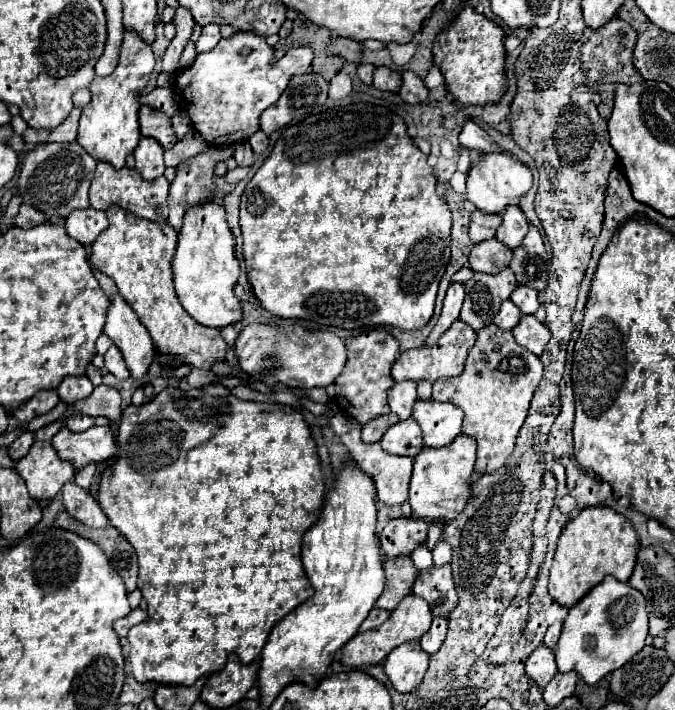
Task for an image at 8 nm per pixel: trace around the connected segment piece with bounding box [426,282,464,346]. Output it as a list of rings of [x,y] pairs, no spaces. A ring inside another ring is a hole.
[[[454,282],[450,284],[448,292],[446,292],[446,298],[444,298],[444,306],[442,306],[442,314],[436,322],[436,326],[432,328],[430,336],[426,338],[426,344],[432,346],[438,342],[440,334],[448,330],[448,326],[452,326],[452,322],[460,316],[460,308],[462,308],[462,300],[464,300],[464,286],[460,282]]]

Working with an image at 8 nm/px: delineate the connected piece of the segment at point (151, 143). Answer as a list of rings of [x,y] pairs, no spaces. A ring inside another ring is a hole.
[[[142,138],[138,142],[138,146],[134,150],[134,158],[136,158],[136,170],[140,172],[142,178],[154,180],[164,174],[166,166],[164,166],[162,154],[164,154],[164,150],[154,138]]]

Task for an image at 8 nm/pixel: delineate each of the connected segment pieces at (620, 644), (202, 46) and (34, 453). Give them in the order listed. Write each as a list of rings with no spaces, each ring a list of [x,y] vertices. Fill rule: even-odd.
[[[612,576],[596,584],[576,606],[568,608],[564,628],[556,646],[558,672],[576,670],[586,684],[596,684],[608,672],[620,668],[644,648],[648,636],[648,614],[644,596]]]
[[[206,24],[202,28],[202,34],[196,42],[196,52],[208,52],[216,46],[216,42],[220,40],[220,30],[218,30],[218,24]]]
[[[34,442],[30,452],[16,462],[16,470],[36,500],[52,500],[76,474],[74,464],[62,460],[50,442]]]

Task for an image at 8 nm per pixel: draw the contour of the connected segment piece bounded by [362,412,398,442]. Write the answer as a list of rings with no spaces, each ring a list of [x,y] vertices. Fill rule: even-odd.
[[[392,412],[378,416],[376,420],[372,418],[370,422],[366,422],[362,426],[362,440],[364,442],[378,442],[384,436],[384,430],[388,430],[388,426],[392,426],[392,422],[398,422],[396,414],[392,414]]]

